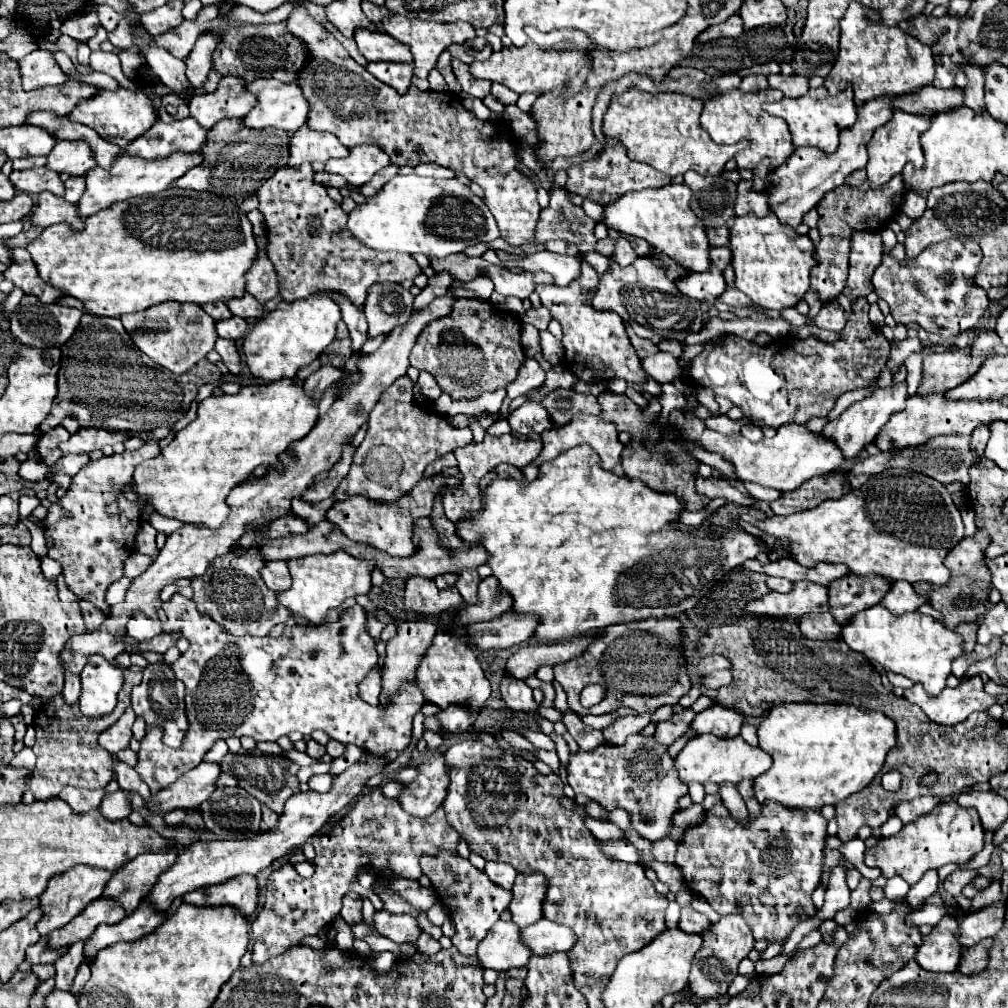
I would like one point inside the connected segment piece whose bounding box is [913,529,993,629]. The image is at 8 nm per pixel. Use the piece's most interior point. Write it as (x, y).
(965, 597)

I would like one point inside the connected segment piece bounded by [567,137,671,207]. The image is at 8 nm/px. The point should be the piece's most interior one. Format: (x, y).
(603, 180)

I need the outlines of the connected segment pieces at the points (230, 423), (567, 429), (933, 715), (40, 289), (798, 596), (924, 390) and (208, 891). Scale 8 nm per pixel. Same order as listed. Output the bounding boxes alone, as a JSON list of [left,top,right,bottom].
[[135,379,319,527],[541,415,625,469],[905,677,1005,725],[5,247,65,303],[747,581,827,617],[921,349,979,395],[185,875,259,915]]

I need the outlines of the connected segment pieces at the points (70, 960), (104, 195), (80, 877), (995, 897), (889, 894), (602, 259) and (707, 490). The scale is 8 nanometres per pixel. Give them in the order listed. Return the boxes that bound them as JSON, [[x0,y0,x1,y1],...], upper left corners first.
[[55,943,83,991],[79,151,203,217],[37,867,113,935],[971,881,1003,911],[884,876,910,900],[586,252,609,274],[697,475,757,507]]

